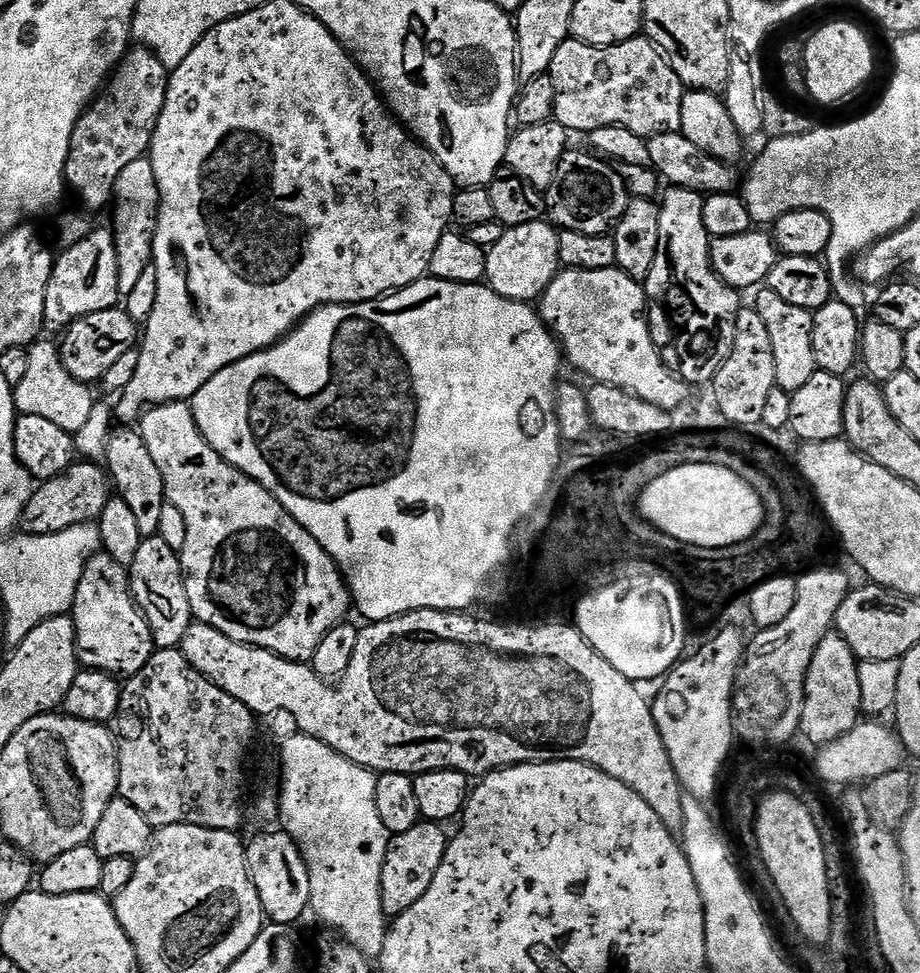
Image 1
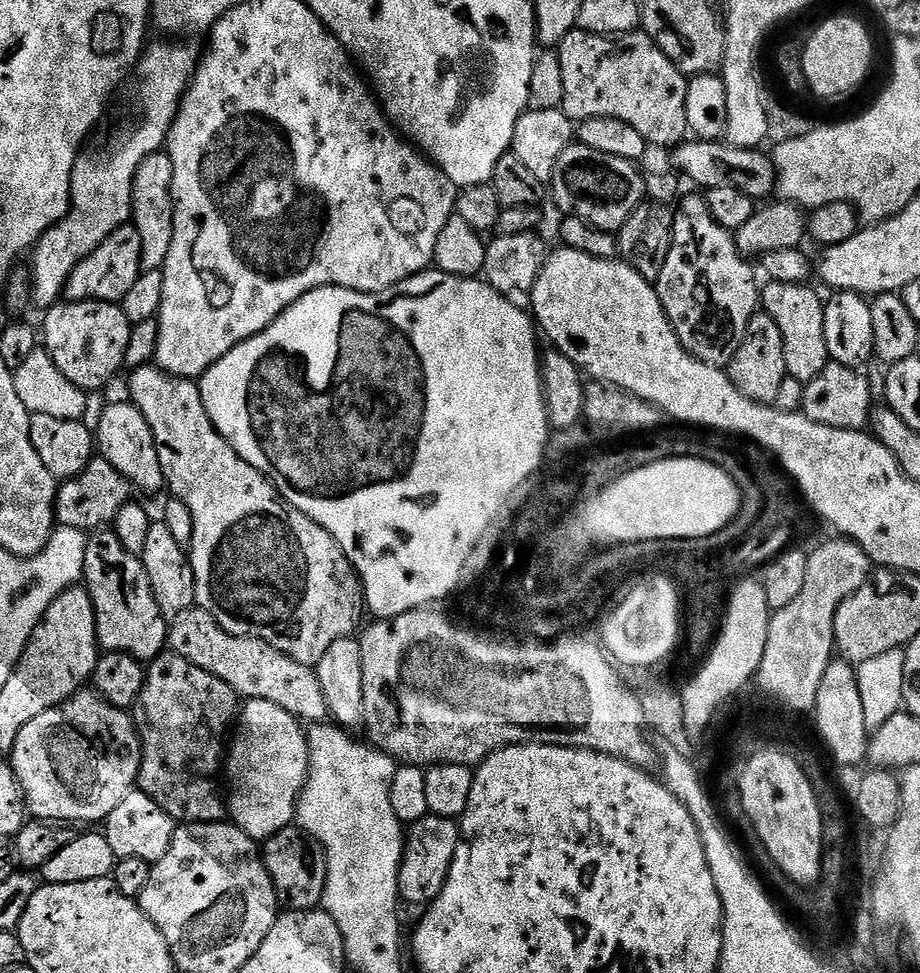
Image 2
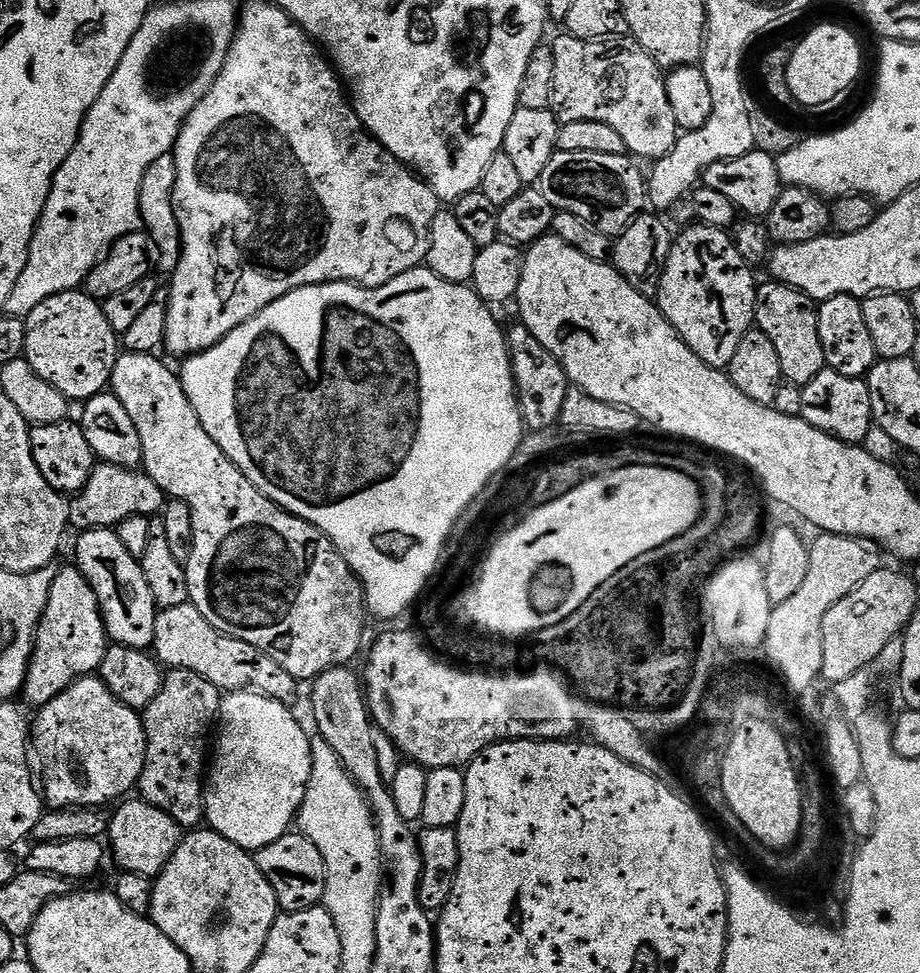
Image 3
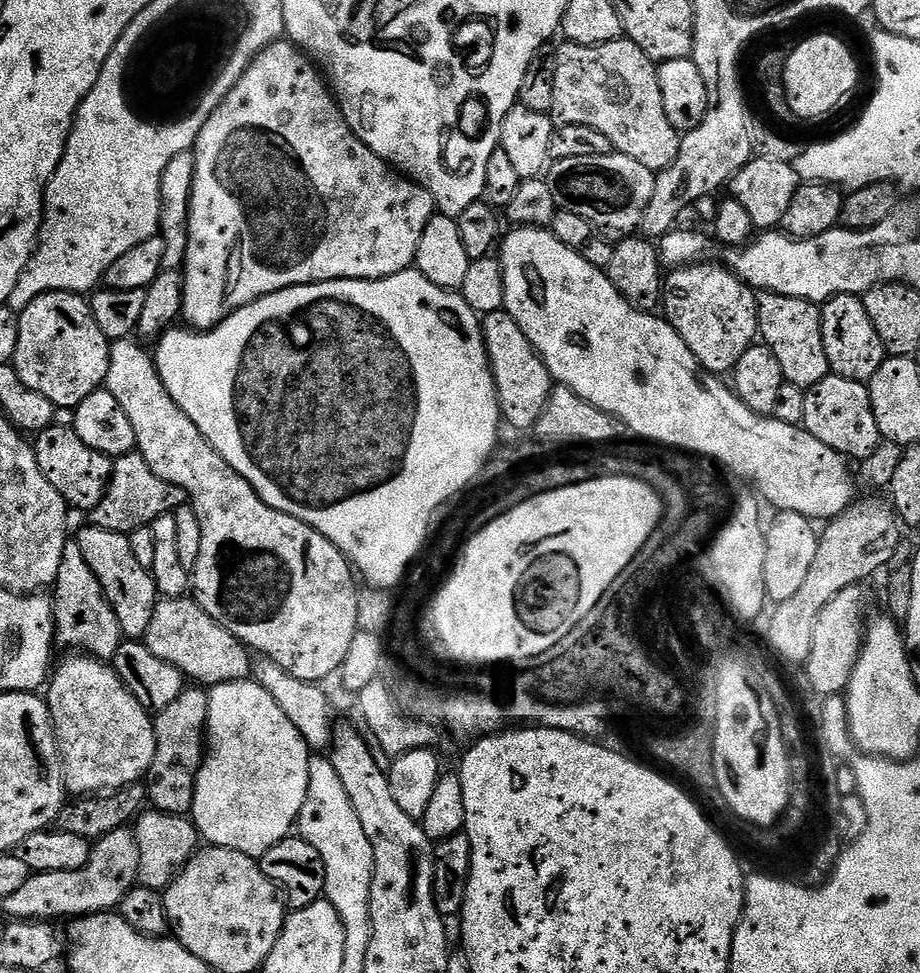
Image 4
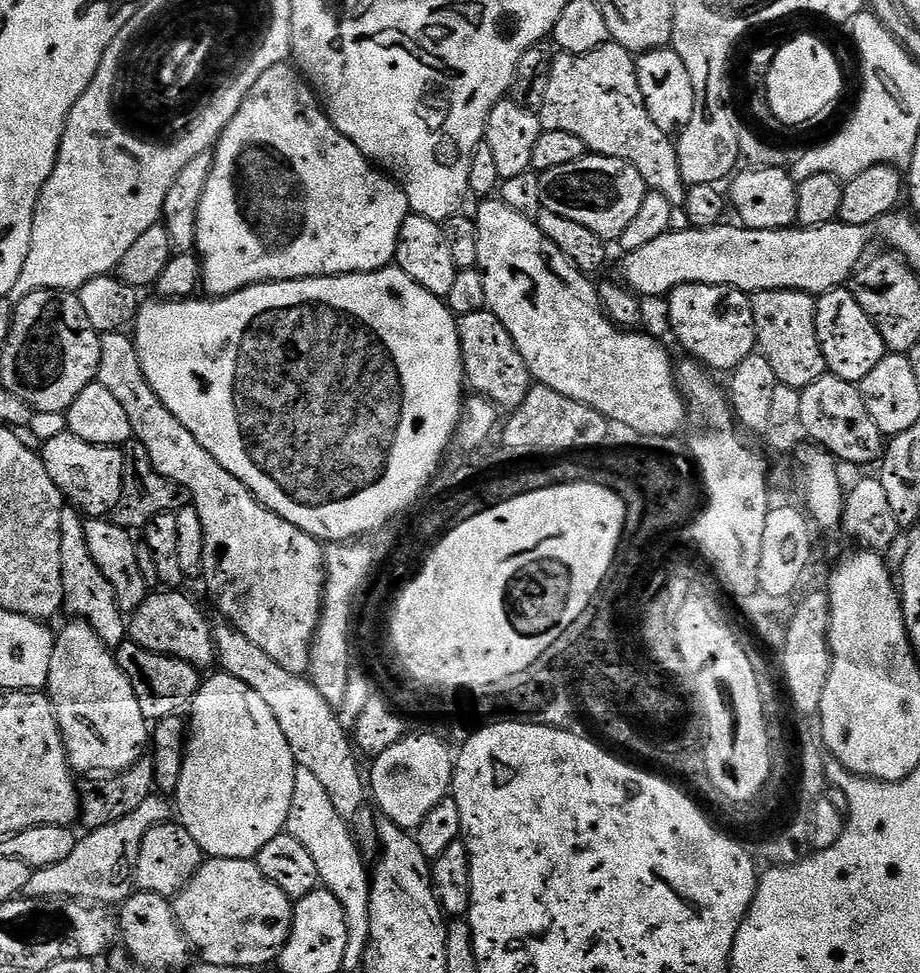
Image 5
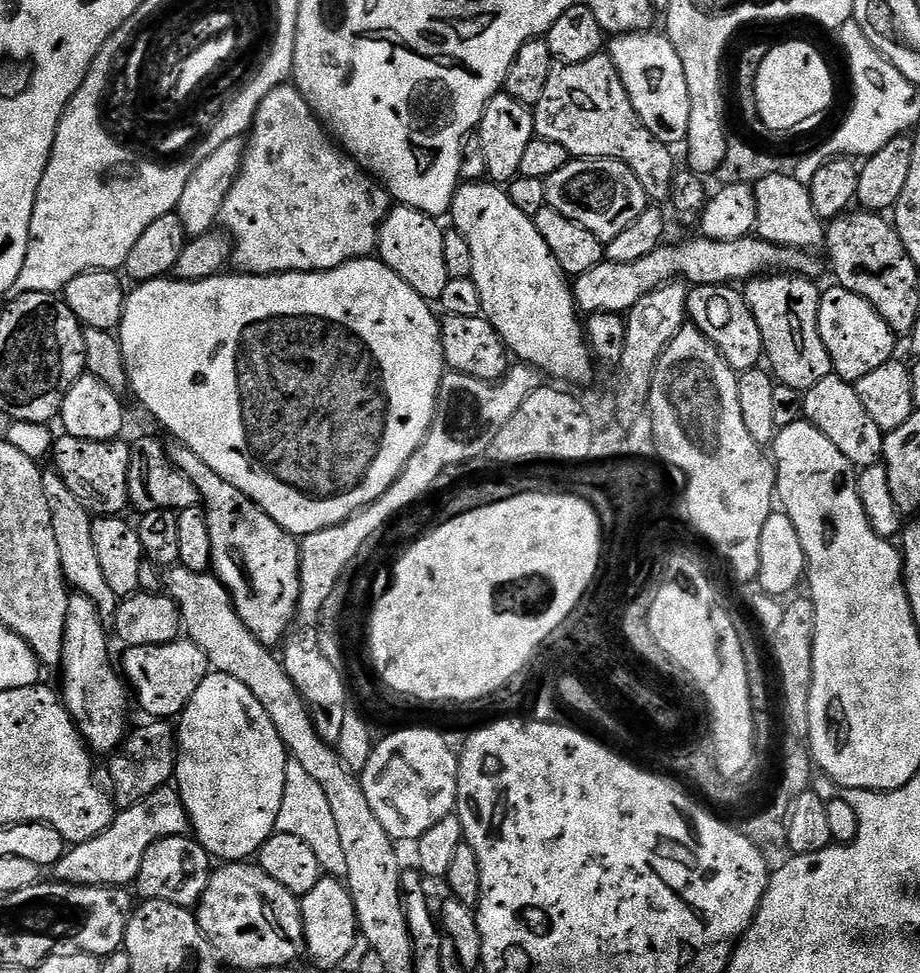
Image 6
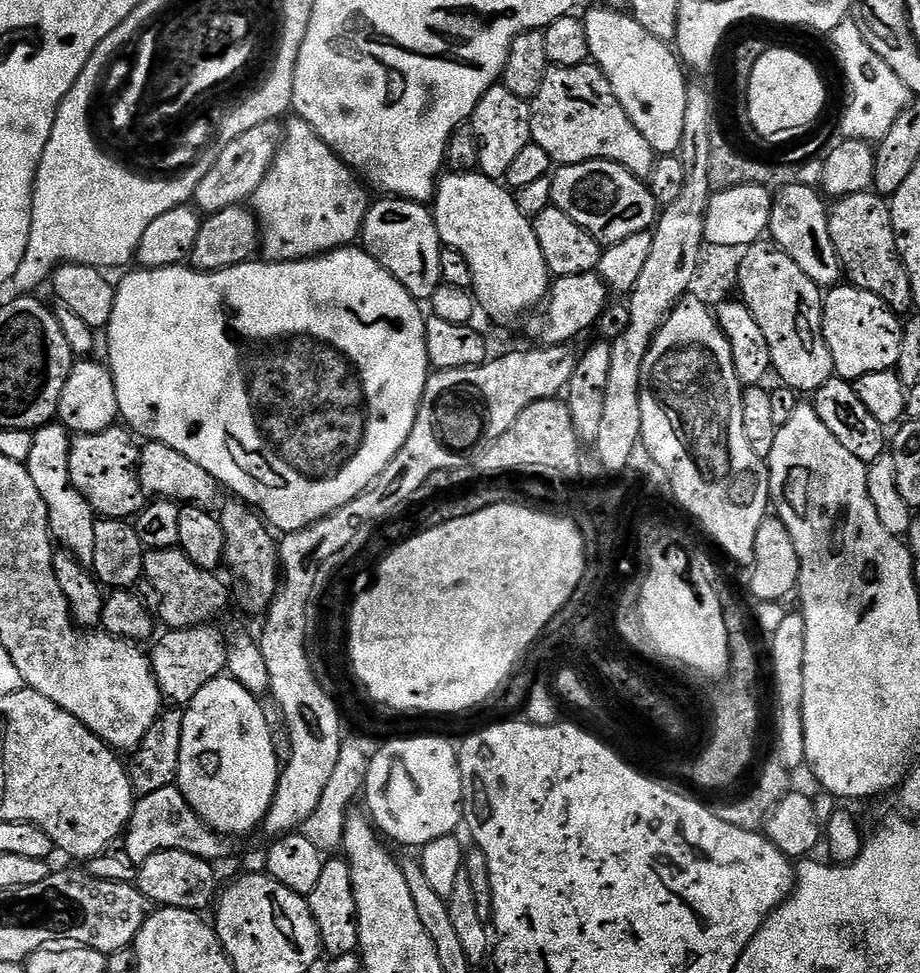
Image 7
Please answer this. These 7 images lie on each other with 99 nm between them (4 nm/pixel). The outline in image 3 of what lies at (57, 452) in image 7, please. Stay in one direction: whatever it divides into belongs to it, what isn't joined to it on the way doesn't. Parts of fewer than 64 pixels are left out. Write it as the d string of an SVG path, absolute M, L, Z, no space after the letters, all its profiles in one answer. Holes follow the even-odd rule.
M61 567L50 586L46 610L36 627L32 657L28 663L22 689L23 703L29 709L32 707L32 710L45 708L75 680L99 673L102 658L106 658L109 647L108 631L90 582L86 582L79 568Z

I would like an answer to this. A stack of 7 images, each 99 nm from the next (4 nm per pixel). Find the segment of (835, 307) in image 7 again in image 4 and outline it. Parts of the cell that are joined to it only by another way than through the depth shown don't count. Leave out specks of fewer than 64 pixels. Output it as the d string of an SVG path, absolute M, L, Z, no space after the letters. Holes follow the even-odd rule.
M831 296L825 300L820 310L822 322L822 346L826 346L828 367L835 375L851 380L867 382L874 378L878 366L886 358L882 338L866 314L866 306L860 296Z

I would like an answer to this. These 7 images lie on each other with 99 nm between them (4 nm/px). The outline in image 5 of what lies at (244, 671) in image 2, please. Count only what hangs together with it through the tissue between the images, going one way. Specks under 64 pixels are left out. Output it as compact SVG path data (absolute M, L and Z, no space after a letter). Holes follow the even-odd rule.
M180 590L153 591L131 613L128 620L128 640L142 646L151 652L163 656L173 656L185 660L199 670L205 670L217 663L216 637L213 625L208 625L204 612L188 596L183 596Z

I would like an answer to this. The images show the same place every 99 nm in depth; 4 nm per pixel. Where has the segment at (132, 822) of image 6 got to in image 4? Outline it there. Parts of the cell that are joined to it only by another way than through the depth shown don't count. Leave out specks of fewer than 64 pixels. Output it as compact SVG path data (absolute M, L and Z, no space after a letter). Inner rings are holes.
M125 826L106 834L95 841L84 866L76 870L54 870L29 875L26 882L14 894L3 900L2 908L12 920L59 921L59 916L79 918L93 916L96 912L119 909L122 898L137 883L138 848L136 835L131 827Z

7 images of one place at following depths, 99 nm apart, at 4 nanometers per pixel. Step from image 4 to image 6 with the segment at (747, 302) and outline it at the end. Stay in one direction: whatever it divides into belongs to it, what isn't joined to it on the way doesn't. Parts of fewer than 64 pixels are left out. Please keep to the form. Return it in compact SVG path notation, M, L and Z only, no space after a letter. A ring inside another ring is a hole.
M697 284L688 293L688 320L726 358L737 374L757 367L764 360L762 330L750 314L739 287L727 284Z

